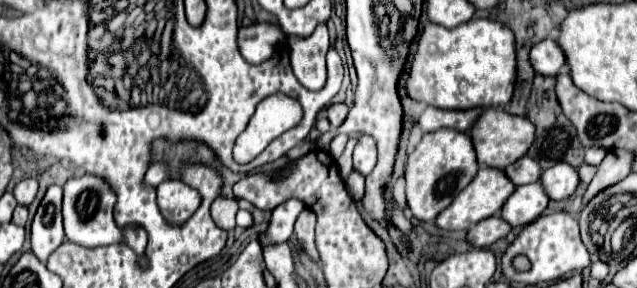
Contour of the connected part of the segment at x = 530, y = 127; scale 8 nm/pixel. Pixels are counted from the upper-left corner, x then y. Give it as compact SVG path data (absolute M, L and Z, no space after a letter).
M488 108L478 118L478 122L472 126L470 136L474 142L476 154L478 154L478 162L484 166L490 166L490 168L504 170L506 166L510 166L516 160L520 160L522 156L526 156L526 150L534 142L534 124L526 116L514 116L514 114L508 114L502 110Z

